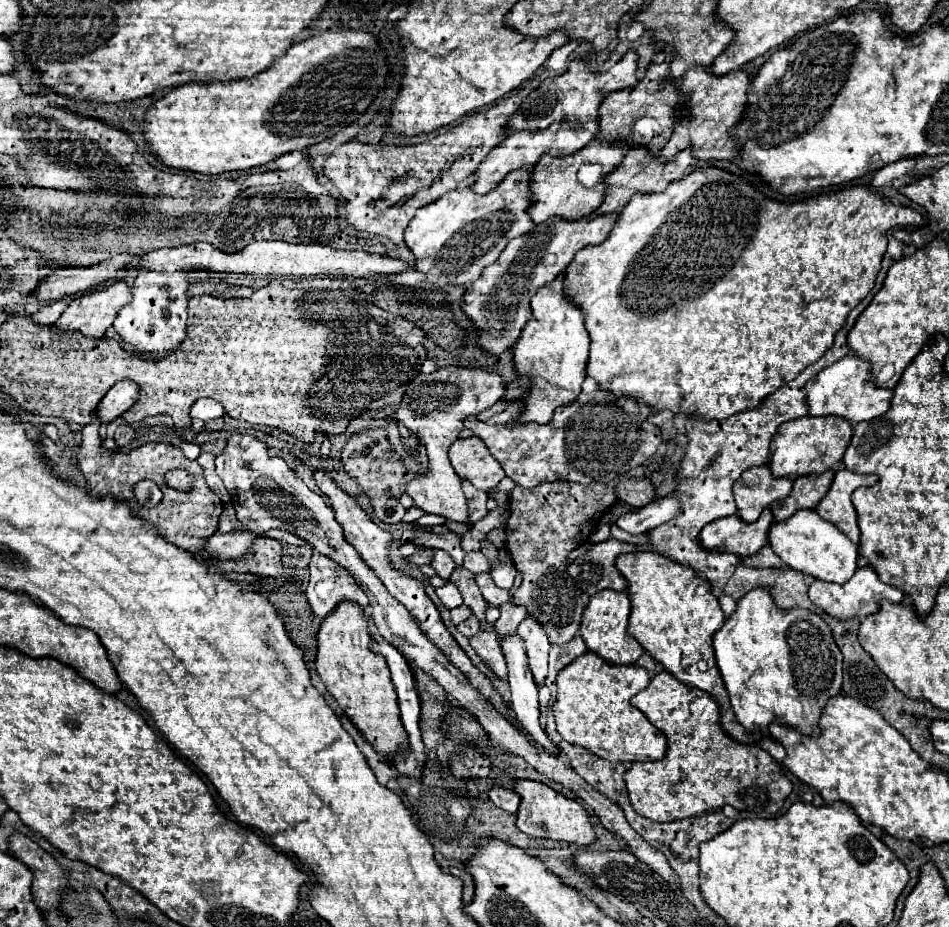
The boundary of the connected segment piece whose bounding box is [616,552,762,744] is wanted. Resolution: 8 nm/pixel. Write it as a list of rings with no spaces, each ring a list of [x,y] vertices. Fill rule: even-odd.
[[[656,552],[622,554],[618,556],[616,566],[628,580],[628,596],[632,604],[628,632],[656,662],[666,668],[666,672],[674,674],[686,686],[708,692],[720,704],[720,726],[732,740],[742,744],[758,744],[762,740],[762,734],[748,732],[746,728],[742,728],[742,724],[738,724],[738,720],[734,720],[730,698],[716,666],[712,636],[724,624],[726,616],[720,610],[718,598],[712,588],[706,588],[706,592],[702,588],[698,590],[700,584],[694,570]]]

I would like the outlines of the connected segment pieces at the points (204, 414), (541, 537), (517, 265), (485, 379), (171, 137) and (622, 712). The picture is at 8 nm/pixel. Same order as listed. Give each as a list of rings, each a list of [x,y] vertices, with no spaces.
[[[198,400],[198,402],[192,406],[190,416],[192,416],[192,418],[200,418],[200,420],[206,422],[206,420],[224,416],[224,408],[222,408],[222,404],[218,404],[216,400]]]
[[[616,482],[608,484],[540,484],[534,490],[514,488],[510,496],[510,518],[506,524],[506,548],[512,554],[516,570],[522,574],[522,584],[510,596],[512,604],[524,606],[542,628],[552,644],[570,642],[580,628],[582,610],[586,606],[584,594],[568,576],[568,554],[588,540],[592,528],[614,502]]]
[[[610,214],[610,216],[596,216],[592,220],[574,220],[574,224],[566,224],[566,220],[546,220],[546,224],[538,224],[534,226],[528,234],[524,236],[518,236],[514,238],[500,254],[500,258],[488,266],[482,276],[472,282],[460,302],[460,308],[462,312],[470,318],[472,326],[474,326],[474,332],[476,332],[476,346],[484,352],[490,352],[490,354],[502,354],[506,350],[512,350],[514,344],[518,342],[520,338],[520,332],[522,328],[526,326],[526,322],[530,320],[530,300],[538,288],[550,284],[558,274],[562,274],[566,270],[566,266],[572,262],[572,258],[576,256],[578,250],[586,248],[586,246],[594,246],[594,244],[602,244],[610,232],[610,228],[614,226],[614,220],[618,218],[618,214]]]
[[[458,366],[438,368],[432,374],[418,374],[410,380],[402,400],[394,406],[390,418],[406,426],[406,430],[416,436],[416,440],[424,446],[424,440],[438,438],[442,432],[460,432],[464,428],[464,420],[474,416],[492,404],[496,404],[504,396],[504,384],[498,374],[490,374],[486,370],[468,370]]]
[[[326,30],[320,36],[312,36],[308,40],[294,44],[286,54],[282,54],[278,60],[274,60],[274,64],[266,72],[260,72],[258,76],[254,76],[254,80],[238,80],[234,84],[210,84],[210,88],[200,88],[200,84],[184,84],[184,86],[170,90],[168,94],[164,94],[160,100],[156,100],[148,108],[148,112],[144,116],[144,128],[142,128],[144,130],[144,142],[148,146],[148,152],[154,154],[168,168],[186,170],[186,172],[200,172],[200,174],[224,174],[224,172],[234,172],[234,170],[248,170],[254,166],[262,166],[262,164],[270,162],[270,160],[274,160],[286,152],[304,150],[312,144],[318,144],[318,142],[326,140],[326,136],[332,136],[340,128],[352,124],[358,116],[362,116],[366,112],[366,108],[370,106],[374,96],[384,88],[386,74],[388,74],[386,56],[384,56],[382,48],[378,46],[378,42],[372,34],[362,32],[362,30],[340,30],[340,32]]]
[[[594,652],[572,660],[556,676],[558,694],[552,714],[564,740],[578,744],[610,762],[660,760],[666,754],[666,736],[630,704],[630,698],[650,684],[650,674],[636,666],[614,666]]]

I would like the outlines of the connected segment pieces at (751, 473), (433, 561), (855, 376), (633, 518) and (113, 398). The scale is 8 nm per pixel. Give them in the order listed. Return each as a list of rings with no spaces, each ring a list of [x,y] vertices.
[[[766,464],[754,466],[734,482],[738,516],[746,522],[754,522],[758,520],[764,508],[768,508],[776,500],[786,498],[790,490],[792,490],[792,478],[772,476]]]
[[[432,550],[432,558],[430,558],[430,566],[436,570],[436,574],[442,580],[450,580],[452,572],[458,568],[458,564],[452,560],[452,556],[444,550]]]
[[[848,354],[842,360],[830,364],[808,384],[808,414],[810,416],[834,414],[848,420],[852,426],[862,420],[872,420],[876,416],[882,416],[890,408],[890,400],[892,400],[892,390],[878,388],[872,382],[868,360],[856,354]]]
[[[672,494],[666,498],[656,498],[638,510],[630,510],[622,514],[616,526],[630,534],[644,534],[644,532],[650,532],[650,528],[656,528],[658,524],[664,524],[666,520],[670,520],[676,512],[678,512],[678,500],[676,500],[676,494]]]
[[[118,382],[114,384],[106,396],[100,400],[100,404],[96,406],[94,414],[100,418],[100,422],[112,422],[118,416],[122,416],[138,398],[138,388],[134,388],[134,382]]]

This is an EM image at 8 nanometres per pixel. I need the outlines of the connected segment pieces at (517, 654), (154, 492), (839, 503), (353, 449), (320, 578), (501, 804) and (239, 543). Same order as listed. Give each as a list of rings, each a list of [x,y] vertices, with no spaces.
[[[504,636],[502,650],[508,662],[508,684],[512,690],[512,710],[516,722],[526,730],[526,734],[542,746],[548,754],[560,756],[560,750],[548,738],[546,730],[538,722],[538,688],[534,678],[530,676],[530,668],[526,662],[526,650],[522,648],[522,640],[516,636]]]
[[[142,480],[138,486],[134,486],[134,494],[138,502],[154,502],[154,498],[162,498],[162,492],[150,480]]]
[[[840,468],[834,476],[834,482],[828,494],[816,506],[816,512],[824,520],[838,526],[854,544],[858,544],[860,530],[858,530],[856,510],[852,506],[850,496],[858,486],[873,486],[876,482],[878,482],[877,476],[854,474],[854,472],[848,472],[846,468]]]
[[[386,420],[386,424],[378,426],[372,432],[364,430],[348,438],[342,450],[342,466],[358,482],[360,492],[370,498],[376,518],[384,524],[398,524],[406,512],[398,504],[398,496],[404,492],[404,486],[408,480],[426,472],[428,460],[426,460],[426,452],[422,446],[416,446],[414,454],[408,454],[406,448],[402,446],[398,424],[394,424],[394,420]]]
[[[314,552],[310,564],[310,584],[306,598],[318,618],[326,618],[340,602],[354,602],[362,610],[368,608],[368,596],[358,588],[356,580],[334,560]]]
[[[492,786],[488,790],[488,798],[490,802],[494,802],[498,808],[516,814],[518,812],[518,804],[520,804],[520,794],[516,794],[510,788],[502,788],[502,786]]]
[[[228,532],[228,534],[214,534],[206,540],[204,550],[210,556],[218,558],[240,558],[248,552],[248,546],[256,540],[252,532]]]

